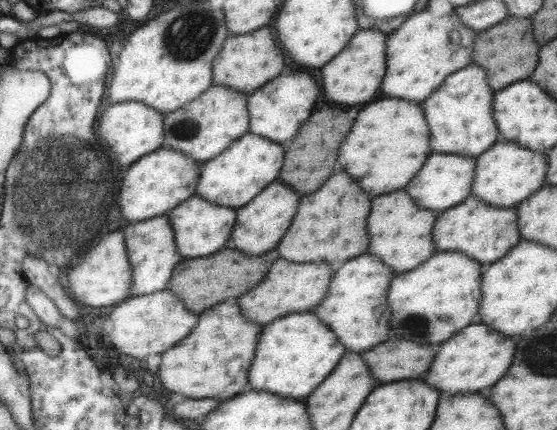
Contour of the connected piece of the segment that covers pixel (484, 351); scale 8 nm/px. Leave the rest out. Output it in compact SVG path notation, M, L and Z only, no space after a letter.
M488 324L468 325L440 346L430 370L424 374L424 380L436 390L448 392L448 394L478 392L482 388L486 390L490 386L493 387L510 368L516 352L514 342L517 341L508 336L496 334L494 330L488 330Z

